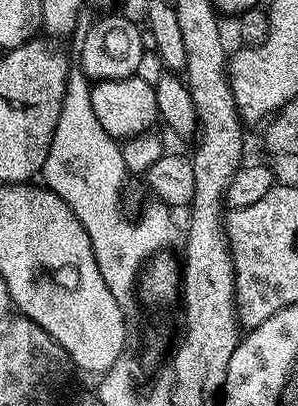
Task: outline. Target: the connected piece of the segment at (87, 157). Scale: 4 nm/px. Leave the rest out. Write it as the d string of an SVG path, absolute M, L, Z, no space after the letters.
M70 67L59 120L40 175L45 176L44 187L61 196L63 202L71 206L83 230L87 230L99 274L103 274L103 282L107 282L111 294L115 294L115 298L125 306L135 296L143 265L150 256L172 249L176 240L178 243L179 232L177 236L174 213L168 204L152 202L142 210L138 220L128 220L121 213L121 187L127 177L121 144L107 134L103 126L99 126L99 118L95 118L95 110L91 106L90 87L91 81L80 67Z

